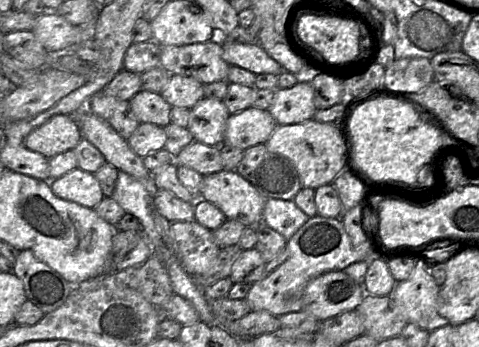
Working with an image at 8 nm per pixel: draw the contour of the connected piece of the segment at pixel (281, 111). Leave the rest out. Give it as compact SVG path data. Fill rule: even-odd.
M300 80L289 88L278 88L268 110L278 125L297 124L313 119L317 108L309 80Z

